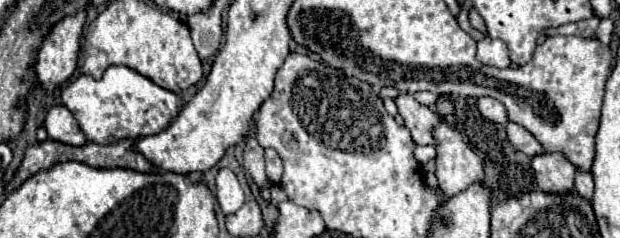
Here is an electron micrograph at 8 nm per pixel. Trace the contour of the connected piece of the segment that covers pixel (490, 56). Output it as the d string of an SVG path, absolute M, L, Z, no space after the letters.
M485 37L477 43L477 59L485 65L499 67L499 69L511 65L507 45L501 39L493 39L493 37Z

